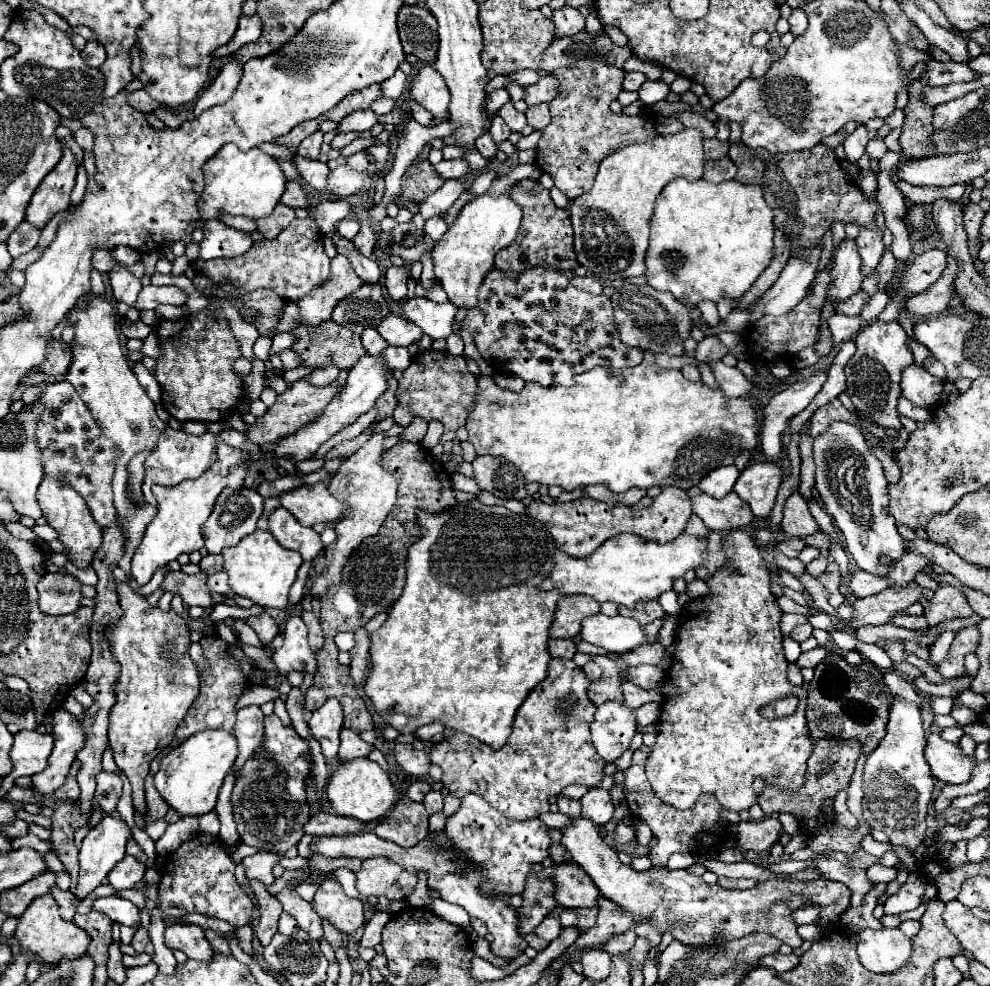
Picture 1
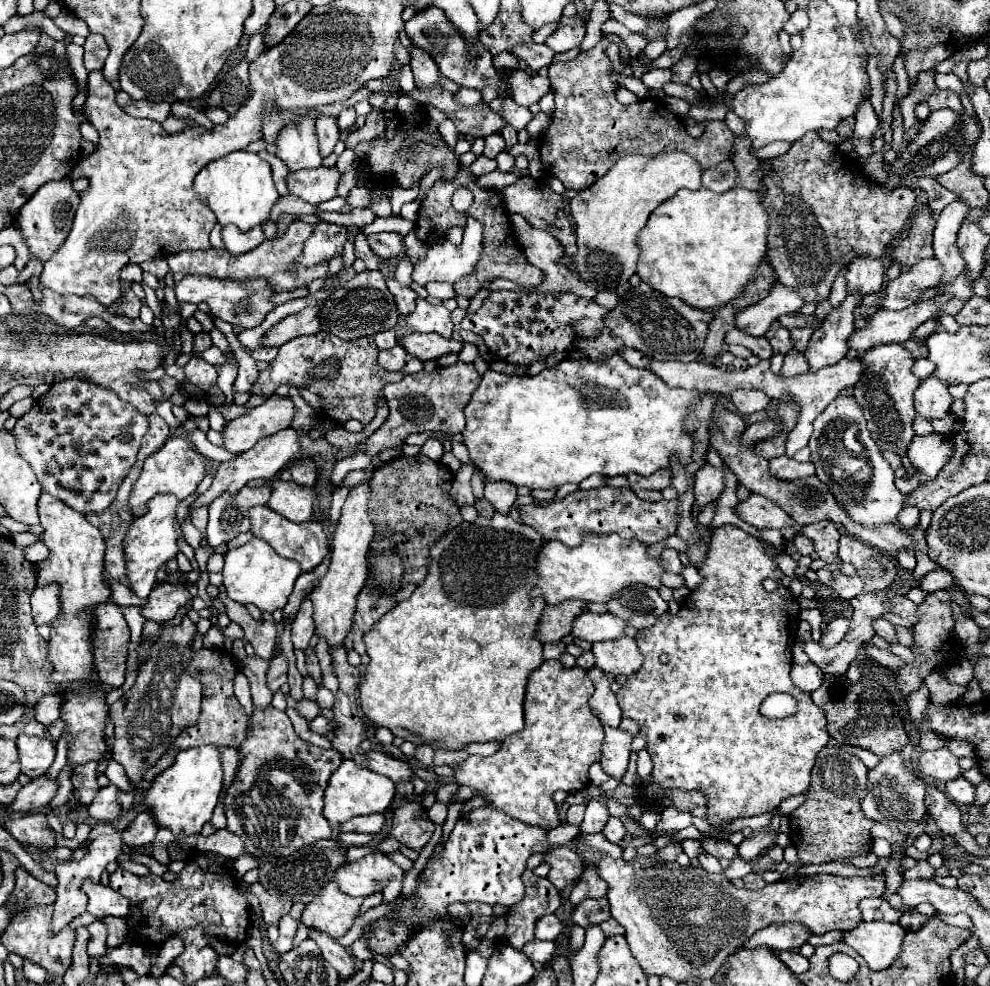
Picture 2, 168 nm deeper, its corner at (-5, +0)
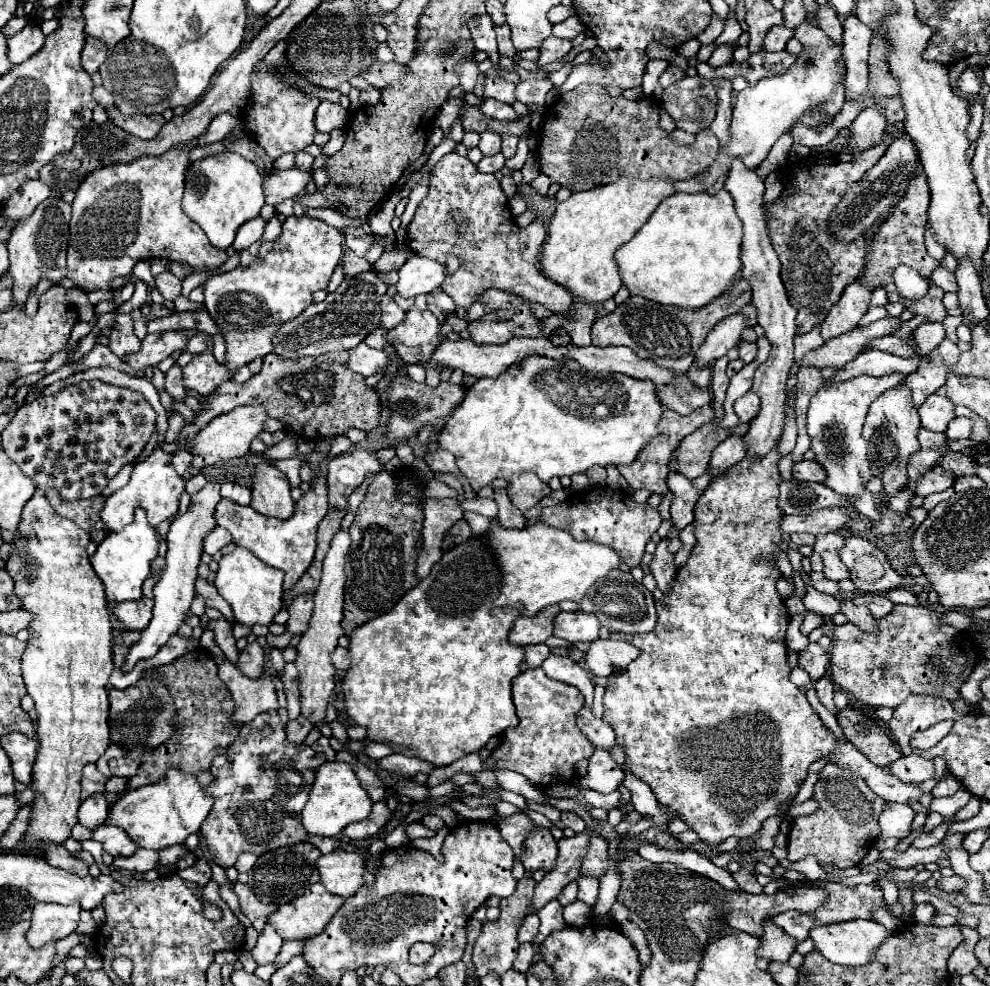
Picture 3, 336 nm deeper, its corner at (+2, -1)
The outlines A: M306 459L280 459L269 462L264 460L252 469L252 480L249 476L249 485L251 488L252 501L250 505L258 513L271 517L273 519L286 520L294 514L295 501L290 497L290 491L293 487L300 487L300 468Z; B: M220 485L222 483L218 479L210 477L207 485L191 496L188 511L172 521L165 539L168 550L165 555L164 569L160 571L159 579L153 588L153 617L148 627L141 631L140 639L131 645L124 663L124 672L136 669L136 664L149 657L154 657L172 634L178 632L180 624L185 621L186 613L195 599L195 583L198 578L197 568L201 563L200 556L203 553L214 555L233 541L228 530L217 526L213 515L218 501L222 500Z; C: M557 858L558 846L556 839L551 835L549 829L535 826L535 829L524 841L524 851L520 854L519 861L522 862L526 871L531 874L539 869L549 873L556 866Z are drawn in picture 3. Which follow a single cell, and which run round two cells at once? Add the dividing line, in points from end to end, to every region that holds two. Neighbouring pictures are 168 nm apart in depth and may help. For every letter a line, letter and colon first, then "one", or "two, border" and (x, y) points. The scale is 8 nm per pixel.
A: two, border (272, 462), (285, 476), (290, 488)
B: two, border (217, 526), (214, 526), (203, 537), (203, 552)
C: one

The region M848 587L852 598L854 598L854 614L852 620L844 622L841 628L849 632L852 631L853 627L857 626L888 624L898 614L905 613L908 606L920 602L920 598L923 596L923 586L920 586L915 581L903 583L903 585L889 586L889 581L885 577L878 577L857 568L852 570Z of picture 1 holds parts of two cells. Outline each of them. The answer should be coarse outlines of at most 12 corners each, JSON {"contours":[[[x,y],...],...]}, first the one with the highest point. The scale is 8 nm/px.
{"contours":[[[854,568],[848,587],[852,598],[889,588],[885,577]],[[915,581],[853,600],[841,628],[883,625],[920,602]]]}

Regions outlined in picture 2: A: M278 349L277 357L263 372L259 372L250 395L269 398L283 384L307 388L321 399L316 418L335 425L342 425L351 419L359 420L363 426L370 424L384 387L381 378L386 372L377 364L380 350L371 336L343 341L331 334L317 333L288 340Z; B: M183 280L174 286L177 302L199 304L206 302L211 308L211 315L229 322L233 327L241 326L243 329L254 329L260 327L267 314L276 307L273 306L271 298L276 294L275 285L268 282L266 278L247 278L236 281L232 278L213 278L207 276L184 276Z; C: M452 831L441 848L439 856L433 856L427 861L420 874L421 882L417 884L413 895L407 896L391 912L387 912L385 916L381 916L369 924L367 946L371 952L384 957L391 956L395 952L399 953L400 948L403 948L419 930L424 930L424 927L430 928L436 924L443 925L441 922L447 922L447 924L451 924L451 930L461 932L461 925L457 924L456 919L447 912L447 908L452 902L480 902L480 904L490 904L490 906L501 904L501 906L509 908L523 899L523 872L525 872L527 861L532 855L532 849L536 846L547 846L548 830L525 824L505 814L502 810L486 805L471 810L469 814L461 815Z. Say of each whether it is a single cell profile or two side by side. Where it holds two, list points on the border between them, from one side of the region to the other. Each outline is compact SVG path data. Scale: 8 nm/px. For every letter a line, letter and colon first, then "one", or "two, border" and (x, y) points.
A: one
B: one
C: one

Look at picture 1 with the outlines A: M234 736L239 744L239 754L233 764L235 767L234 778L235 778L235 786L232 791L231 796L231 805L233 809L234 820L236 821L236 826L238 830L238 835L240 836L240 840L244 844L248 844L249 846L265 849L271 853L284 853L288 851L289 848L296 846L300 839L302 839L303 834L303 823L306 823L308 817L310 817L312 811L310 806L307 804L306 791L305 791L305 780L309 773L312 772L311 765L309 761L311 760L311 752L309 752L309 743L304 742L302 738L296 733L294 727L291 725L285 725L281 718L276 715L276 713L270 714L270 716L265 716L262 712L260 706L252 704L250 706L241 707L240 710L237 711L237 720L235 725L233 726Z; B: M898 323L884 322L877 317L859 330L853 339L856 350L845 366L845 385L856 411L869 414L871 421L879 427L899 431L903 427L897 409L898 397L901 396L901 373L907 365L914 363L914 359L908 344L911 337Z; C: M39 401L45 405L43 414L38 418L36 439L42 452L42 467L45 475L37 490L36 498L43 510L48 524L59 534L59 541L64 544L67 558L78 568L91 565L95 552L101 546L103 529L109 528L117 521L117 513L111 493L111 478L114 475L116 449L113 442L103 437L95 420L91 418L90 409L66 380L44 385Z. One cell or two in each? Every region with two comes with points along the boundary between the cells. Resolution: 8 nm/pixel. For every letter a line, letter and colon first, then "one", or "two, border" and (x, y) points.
A: two, border (265, 716), (263, 718), (263, 740), (243, 763), (236, 779)
B: one
C: two, border (45, 475), (62, 477), (66, 480), (83, 498), (93, 520), (102, 529)

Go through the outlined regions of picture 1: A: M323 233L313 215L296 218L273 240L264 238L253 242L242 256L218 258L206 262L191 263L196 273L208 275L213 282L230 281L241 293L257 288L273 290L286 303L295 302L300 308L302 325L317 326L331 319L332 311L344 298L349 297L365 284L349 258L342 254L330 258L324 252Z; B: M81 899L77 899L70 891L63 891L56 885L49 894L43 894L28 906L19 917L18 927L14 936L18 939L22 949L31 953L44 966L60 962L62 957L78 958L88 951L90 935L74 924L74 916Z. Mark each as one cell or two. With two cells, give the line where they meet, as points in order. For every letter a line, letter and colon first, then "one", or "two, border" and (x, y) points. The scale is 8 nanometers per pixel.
A: two, border (331, 260), (329, 279), (325, 284), (313, 289), (296, 302)
B: two, border (49, 894), (55, 900), (58, 911), (65, 918), (72, 921)

